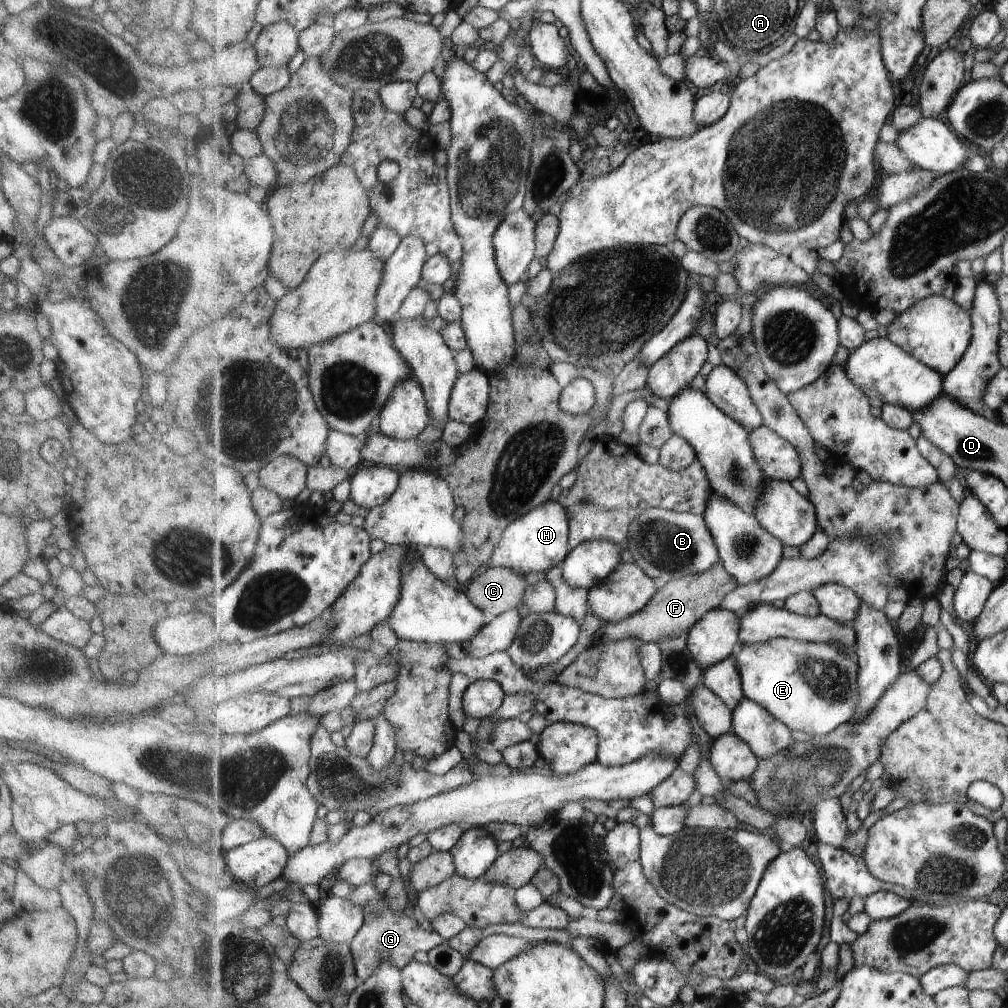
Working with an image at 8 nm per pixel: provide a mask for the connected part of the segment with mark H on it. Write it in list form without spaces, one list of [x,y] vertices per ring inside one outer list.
[[[549,499],[513,521],[504,530],[500,545],[491,557],[490,566],[505,567],[523,575],[529,572],[547,572],[564,564],[572,549],[569,539],[568,511],[558,500]]]

